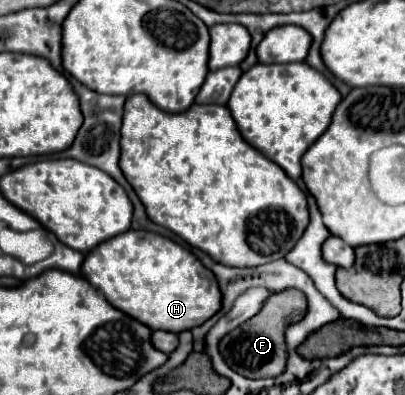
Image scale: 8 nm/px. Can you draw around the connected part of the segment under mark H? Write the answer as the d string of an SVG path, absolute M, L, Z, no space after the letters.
M125 231L99 243L85 255L81 275L119 311L149 329L181 333L213 317L221 307L215 275L179 243L151 233Z

